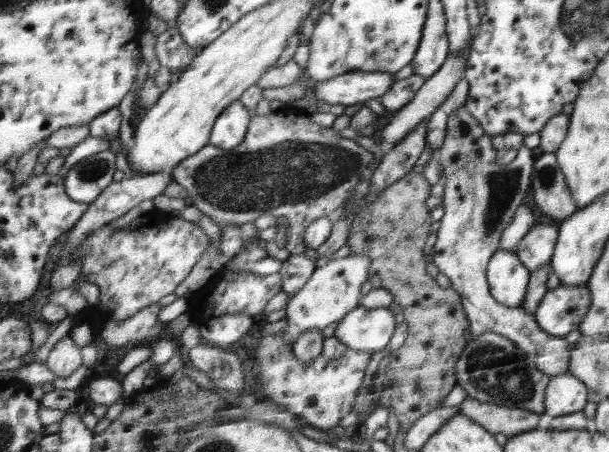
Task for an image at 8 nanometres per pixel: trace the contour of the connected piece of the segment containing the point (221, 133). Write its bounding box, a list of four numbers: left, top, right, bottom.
[210,100,251,149]

